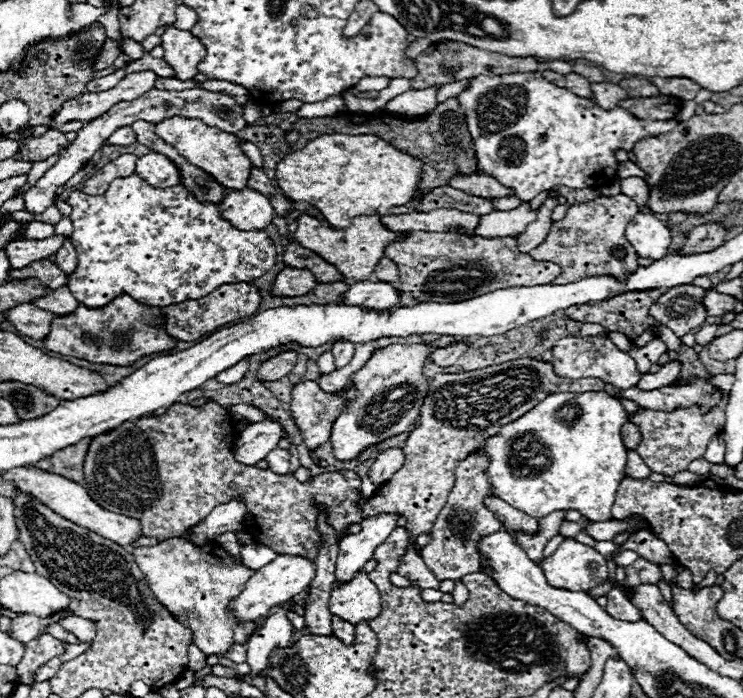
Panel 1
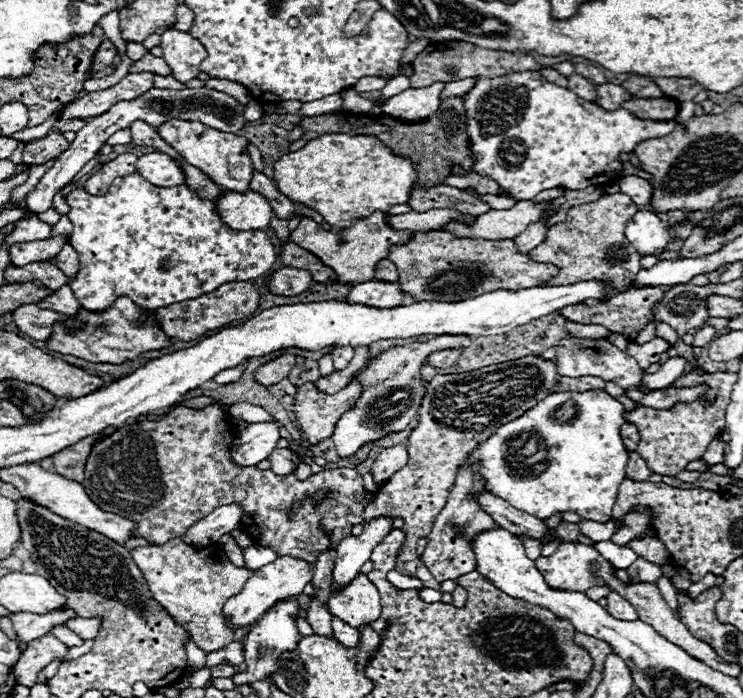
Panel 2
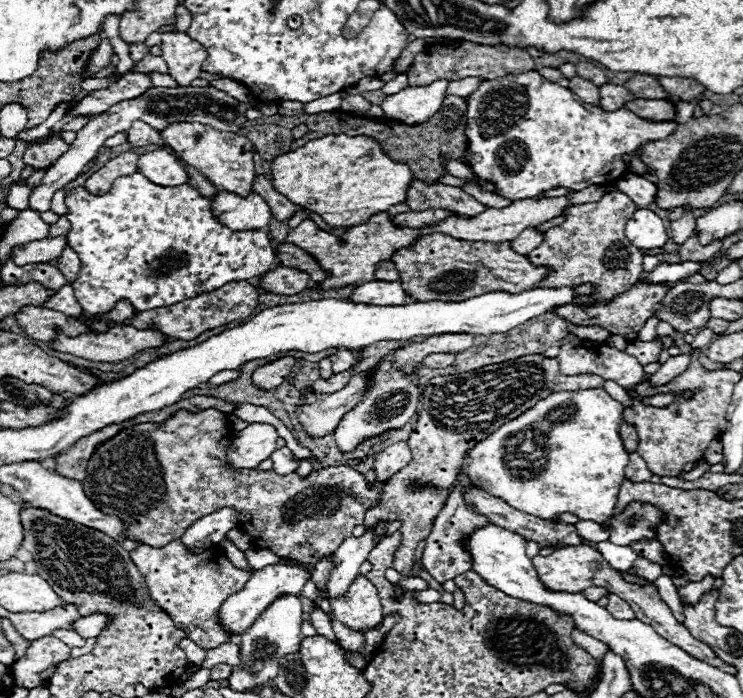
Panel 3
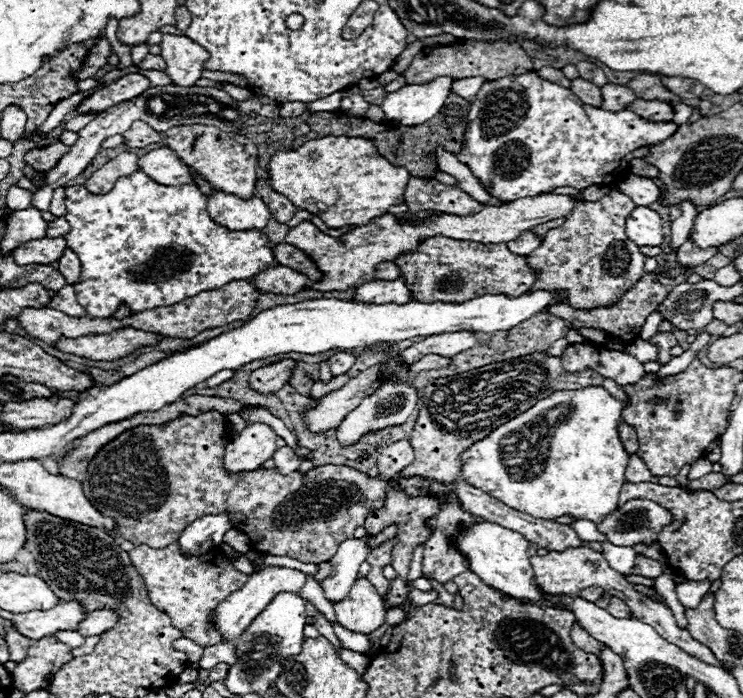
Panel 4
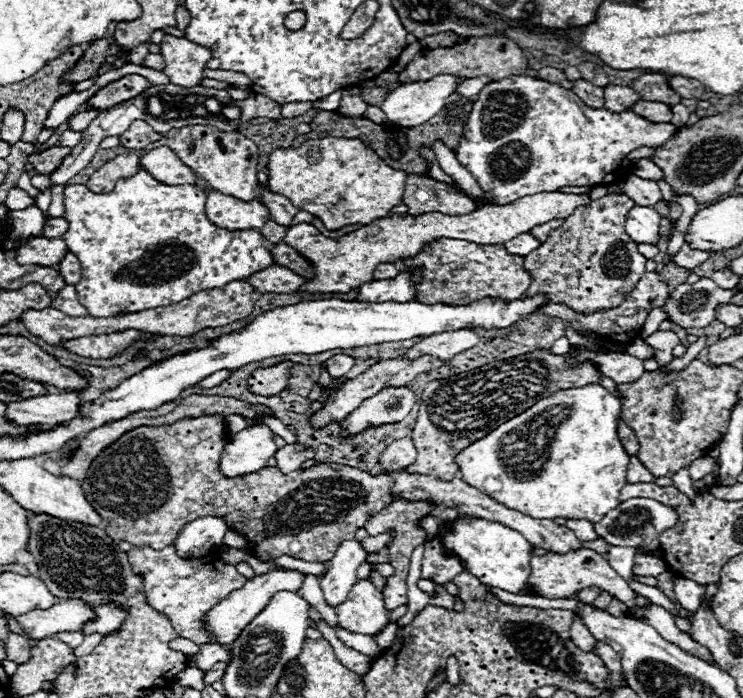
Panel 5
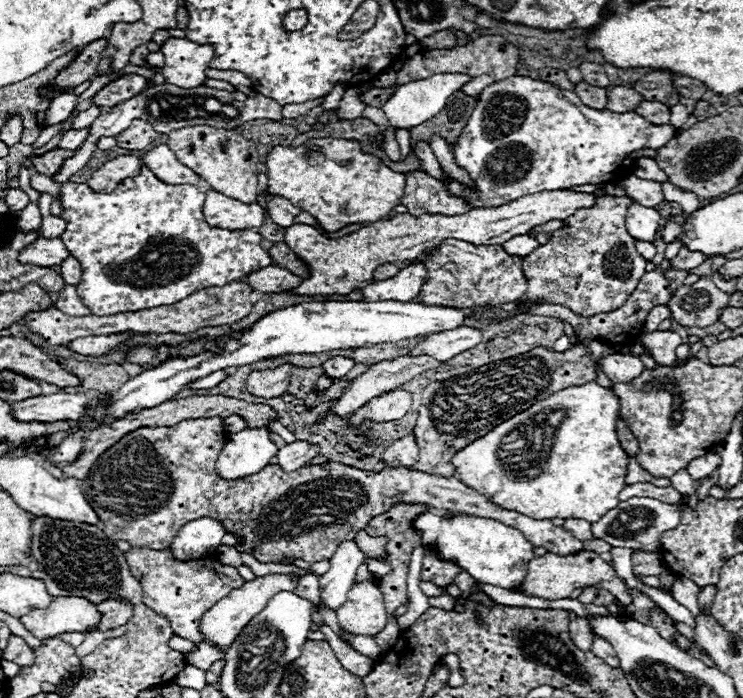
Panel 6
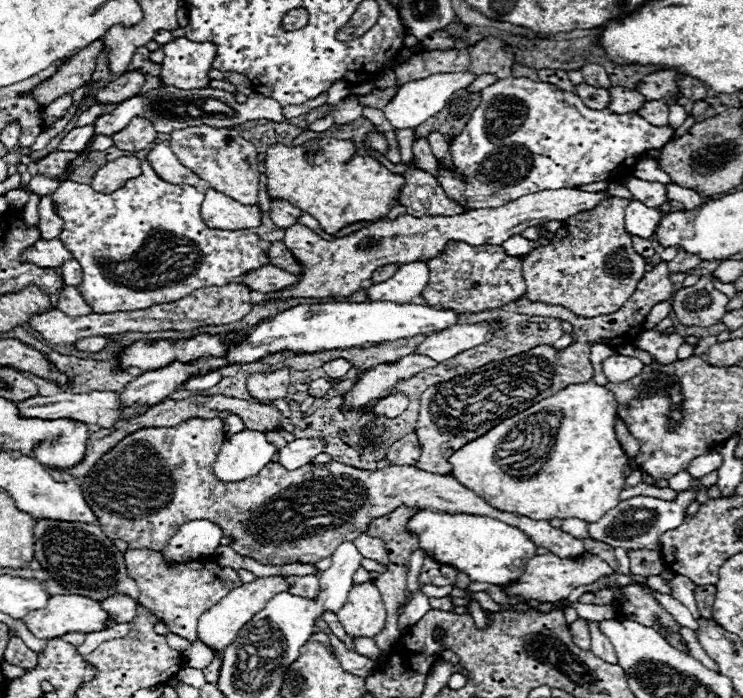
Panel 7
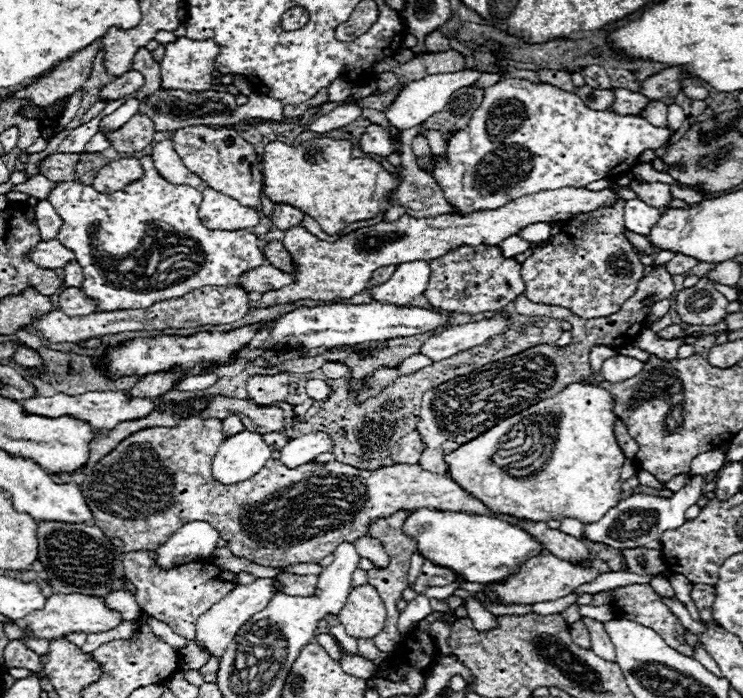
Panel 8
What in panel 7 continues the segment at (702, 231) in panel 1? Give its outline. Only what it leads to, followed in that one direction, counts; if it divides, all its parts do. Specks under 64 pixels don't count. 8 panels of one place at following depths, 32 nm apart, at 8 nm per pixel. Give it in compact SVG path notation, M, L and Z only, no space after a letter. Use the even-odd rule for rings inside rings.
M678 252L676 258L668 262L668 270L674 272L674 274L676 274L676 272L688 272L688 270L696 268L700 262L702 262L702 260L700 260L698 256L690 256L690 254L686 254L686 252Z

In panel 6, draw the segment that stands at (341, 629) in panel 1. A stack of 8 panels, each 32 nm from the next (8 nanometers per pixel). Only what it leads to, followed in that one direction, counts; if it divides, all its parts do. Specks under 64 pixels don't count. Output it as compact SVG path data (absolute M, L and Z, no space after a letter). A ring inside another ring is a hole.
M344 632L344 638L348 638L350 646L356 648L356 652L366 654L366 656L372 656L372 660L380 660L380 656L384 654L384 652L376 646L376 642L374 642L372 636L354 636L354 634Z

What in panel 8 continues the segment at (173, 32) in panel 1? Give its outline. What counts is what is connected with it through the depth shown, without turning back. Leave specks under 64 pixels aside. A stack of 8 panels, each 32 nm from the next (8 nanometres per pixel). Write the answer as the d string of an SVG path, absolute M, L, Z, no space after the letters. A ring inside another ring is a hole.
M186 36L178 38L176 42L166 44L166 54L160 62L160 76L162 76L162 88L172 90L184 90L184 92L204 92L204 90L220 90L214 86L214 72L216 72L216 56L220 54L220 48L214 40L190 40Z

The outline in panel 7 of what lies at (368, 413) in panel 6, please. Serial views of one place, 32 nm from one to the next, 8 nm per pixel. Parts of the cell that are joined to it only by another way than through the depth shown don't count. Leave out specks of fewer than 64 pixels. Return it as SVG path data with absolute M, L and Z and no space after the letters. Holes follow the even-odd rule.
M398 394L398 396L388 396L388 398L384 398L384 400L380 400L378 404L376 404L376 412L378 414L386 414L386 416L398 416L398 414L402 414L404 412L404 408L408 406L408 398L406 396L402 396L402 394Z

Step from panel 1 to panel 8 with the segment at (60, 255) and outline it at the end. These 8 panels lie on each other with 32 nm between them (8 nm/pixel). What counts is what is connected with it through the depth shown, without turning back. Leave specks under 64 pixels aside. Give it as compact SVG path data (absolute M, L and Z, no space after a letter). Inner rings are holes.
M70 262L64 266L64 286L74 286L74 288L82 288L84 282L84 274L78 262Z

